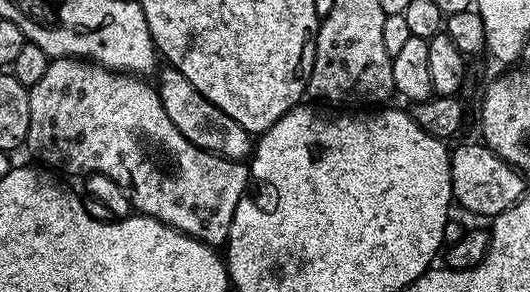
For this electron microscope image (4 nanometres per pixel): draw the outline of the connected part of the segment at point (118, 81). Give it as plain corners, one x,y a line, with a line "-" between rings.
72,56
51,59
48,70
44,70
44,78
28,90
30,125
25,151
30,151
39,165
50,170
59,168
79,178
92,172
112,178
112,182
124,190
135,213
156,218
205,244
225,245
230,239
236,206
240,206
247,195
246,187
252,184
250,169
243,161
226,160
188,142
188,138
172,126
172,118
164,111
157,87
150,85
149,88
146,82
133,74
113,72
89,60

